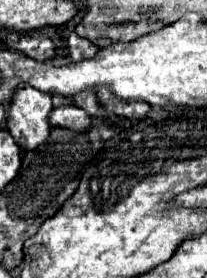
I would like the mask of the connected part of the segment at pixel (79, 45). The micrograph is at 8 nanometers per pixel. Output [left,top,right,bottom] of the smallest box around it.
[68,34,100,62]

